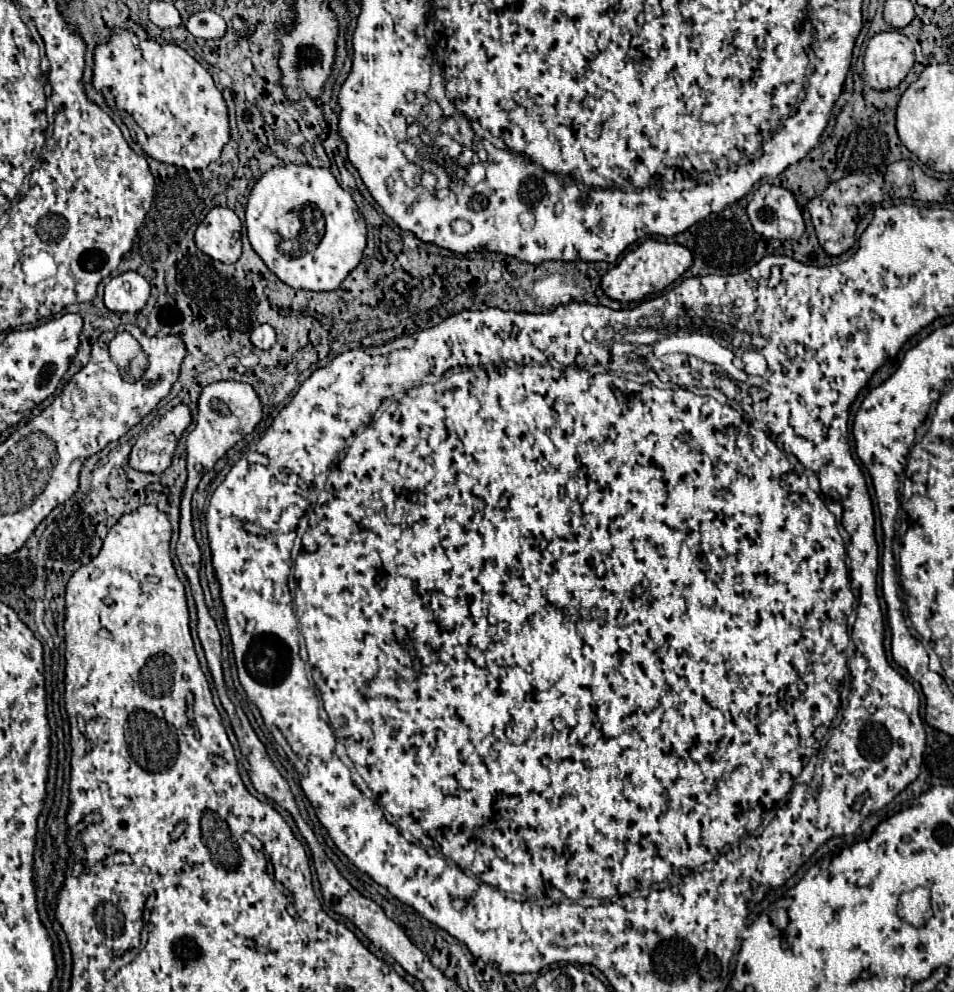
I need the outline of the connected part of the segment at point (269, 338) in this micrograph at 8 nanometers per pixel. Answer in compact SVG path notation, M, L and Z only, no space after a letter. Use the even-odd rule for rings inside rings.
M262 324L262 326L258 326L256 330L252 330L250 340L252 340L252 344L254 344L256 348L260 348L260 350L268 350L268 348L276 342L276 332L274 332L272 326Z

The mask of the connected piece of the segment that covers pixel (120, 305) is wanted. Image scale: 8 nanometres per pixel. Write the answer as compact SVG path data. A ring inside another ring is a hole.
M124 272L114 276L104 290L104 304L112 312L136 314L146 306L150 284L138 272Z

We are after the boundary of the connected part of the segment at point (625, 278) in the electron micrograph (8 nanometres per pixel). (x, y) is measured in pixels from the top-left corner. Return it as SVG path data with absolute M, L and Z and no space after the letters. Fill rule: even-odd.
M648 238L636 250L626 254L616 268L608 270L602 276L600 284L610 298L620 302L634 302L634 300L646 298L648 294L662 292L666 286L678 280L690 266L692 266L692 254L688 248L676 242L660 242L660 240Z

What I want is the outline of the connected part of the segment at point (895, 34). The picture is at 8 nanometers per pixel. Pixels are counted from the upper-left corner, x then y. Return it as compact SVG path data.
M898 30L880 32L872 36L866 46L862 80L874 90L890 90L906 78L912 66L912 42Z

